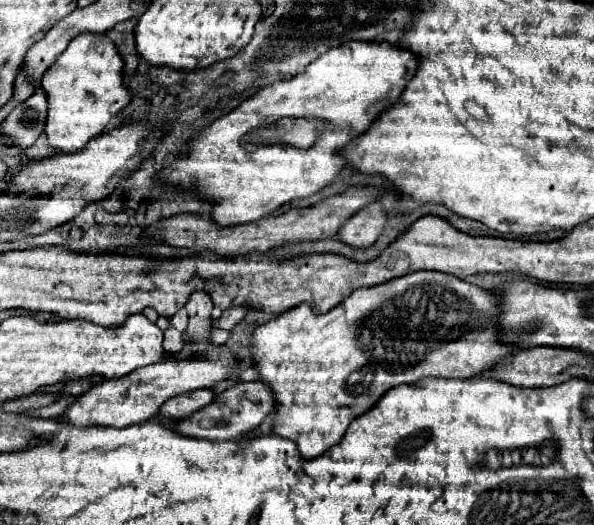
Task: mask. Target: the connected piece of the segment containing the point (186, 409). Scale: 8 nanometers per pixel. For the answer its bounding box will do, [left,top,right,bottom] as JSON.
[159,390,213,420]

